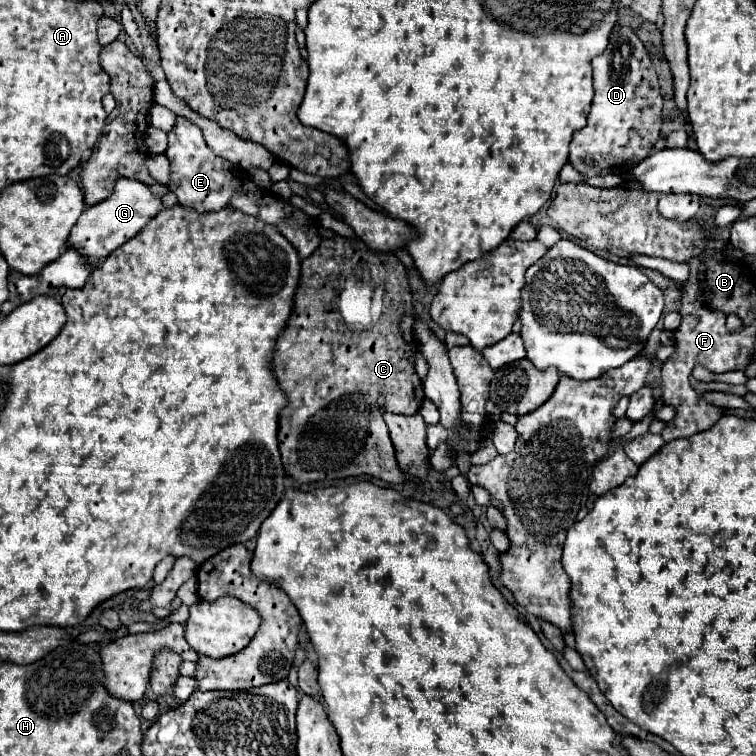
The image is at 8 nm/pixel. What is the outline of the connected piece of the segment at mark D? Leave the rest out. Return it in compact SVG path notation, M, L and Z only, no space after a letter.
M629 27L611 33L607 49L593 59L593 89L591 113L587 125L573 135L569 163L583 175L627 175L659 139L663 107L651 57Z

